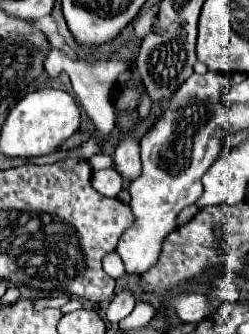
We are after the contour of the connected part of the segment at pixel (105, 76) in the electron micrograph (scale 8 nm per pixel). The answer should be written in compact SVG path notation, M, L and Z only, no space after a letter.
M48 43L48 55L44 59L44 69L50 75L50 79L56 79L58 73L66 71L68 74L73 91L76 93L80 104L86 109L88 117L94 121L98 135L100 137L108 137L116 125L116 115L114 108L110 105L110 87L112 83L116 83L116 77L124 71L124 63L122 61L78 61L68 57L62 49L54 47L52 43Z

